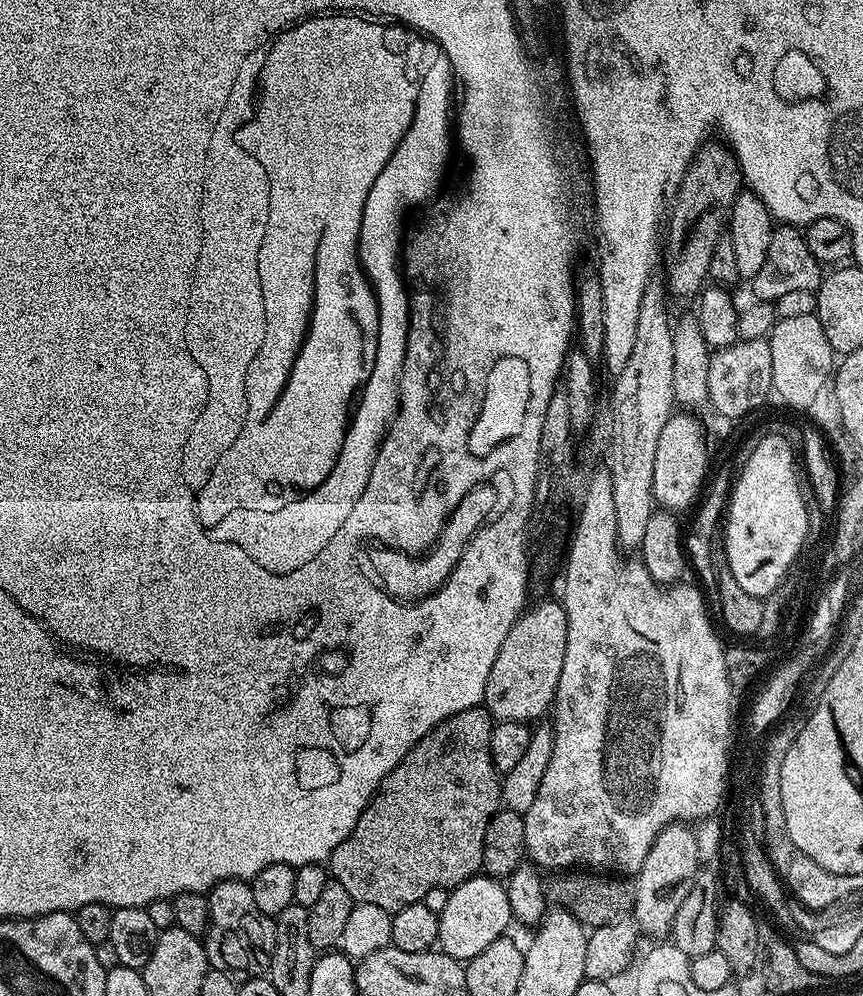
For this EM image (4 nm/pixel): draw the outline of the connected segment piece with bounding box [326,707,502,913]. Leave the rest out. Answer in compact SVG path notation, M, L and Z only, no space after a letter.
M483 707L462 710L450 718L446 718L438 726L431 728L415 746L390 770L390 774L384 776L384 781L378 786L378 790L372 795L372 800L366 806L366 810L358 818L354 830L342 842L338 842L332 855L328 857L326 864L330 869L331 879L337 880L350 894L350 898L357 904L370 903L380 906L382 910L393 913L400 908L405 908L411 904L419 904L430 890L435 888L447 888L449 890L457 888L462 882L466 882L470 877L477 875L483 869L483 843L485 841L487 824L498 809L501 807L501 773L497 772L494 762L490 758L490 734L494 721Z

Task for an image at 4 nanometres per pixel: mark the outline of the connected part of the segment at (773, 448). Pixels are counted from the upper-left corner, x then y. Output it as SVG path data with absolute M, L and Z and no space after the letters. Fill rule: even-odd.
M766 436L755 441L748 453L748 461L744 468L739 469L730 493L730 503L726 508L726 524L728 520L728 537L722 540L726 549L726 559L734 578L738 578L738 586L754 596L769 595L777 586L779 572L784 572L786 558L800 545L801 519L804 508L800 508L800 495L796 493L798 475L798 456L792 452L790 443L784 438Z

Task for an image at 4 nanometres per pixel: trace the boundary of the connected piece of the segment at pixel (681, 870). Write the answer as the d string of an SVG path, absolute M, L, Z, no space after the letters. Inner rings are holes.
M687 823L669 824L660 831L654 846L650 846L650 854L646 854L646 862L642 862L640 871L634 876L635 904L631 915L643 935L645 932L648 936L667 937L671 933L674 914L678 914L678 906L682 906L696 880L699 860L696 834Z

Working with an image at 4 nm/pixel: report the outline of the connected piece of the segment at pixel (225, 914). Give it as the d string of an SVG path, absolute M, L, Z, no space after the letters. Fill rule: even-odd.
M218 880L207 897L210 918L202 943L209 965L237 978L263 977L272 967L276 921L258 910L251 883L243 880Z

